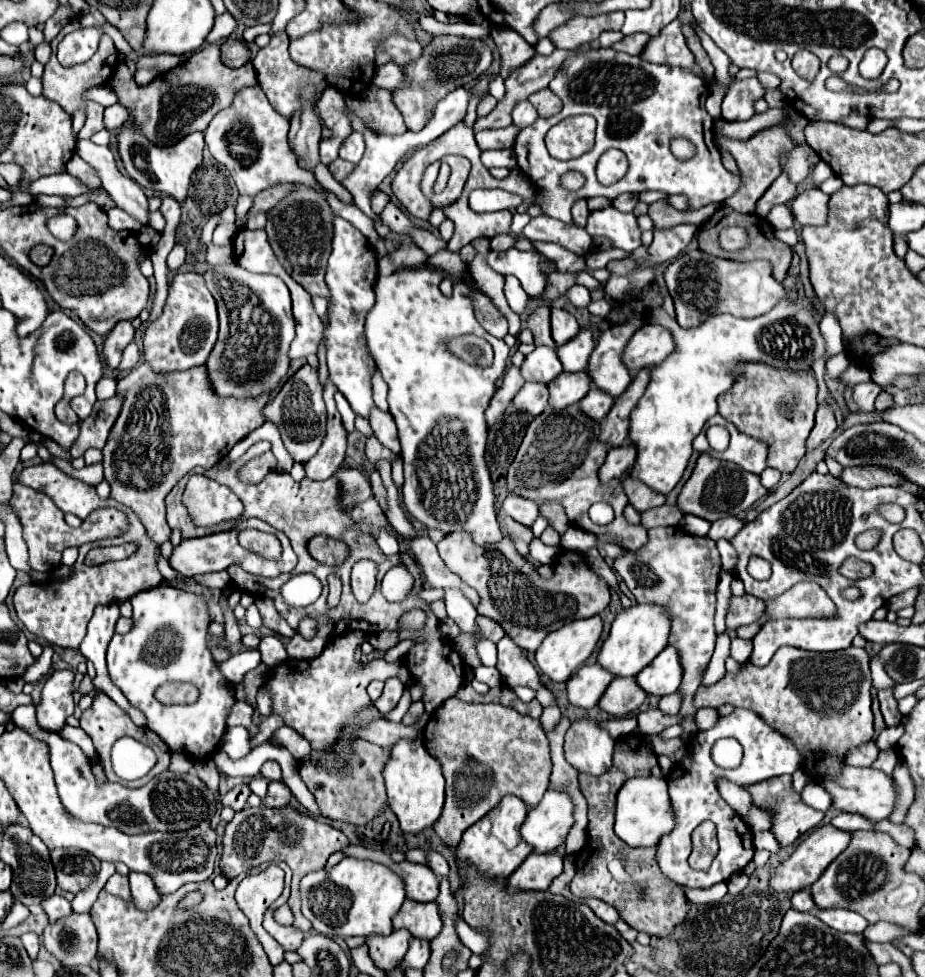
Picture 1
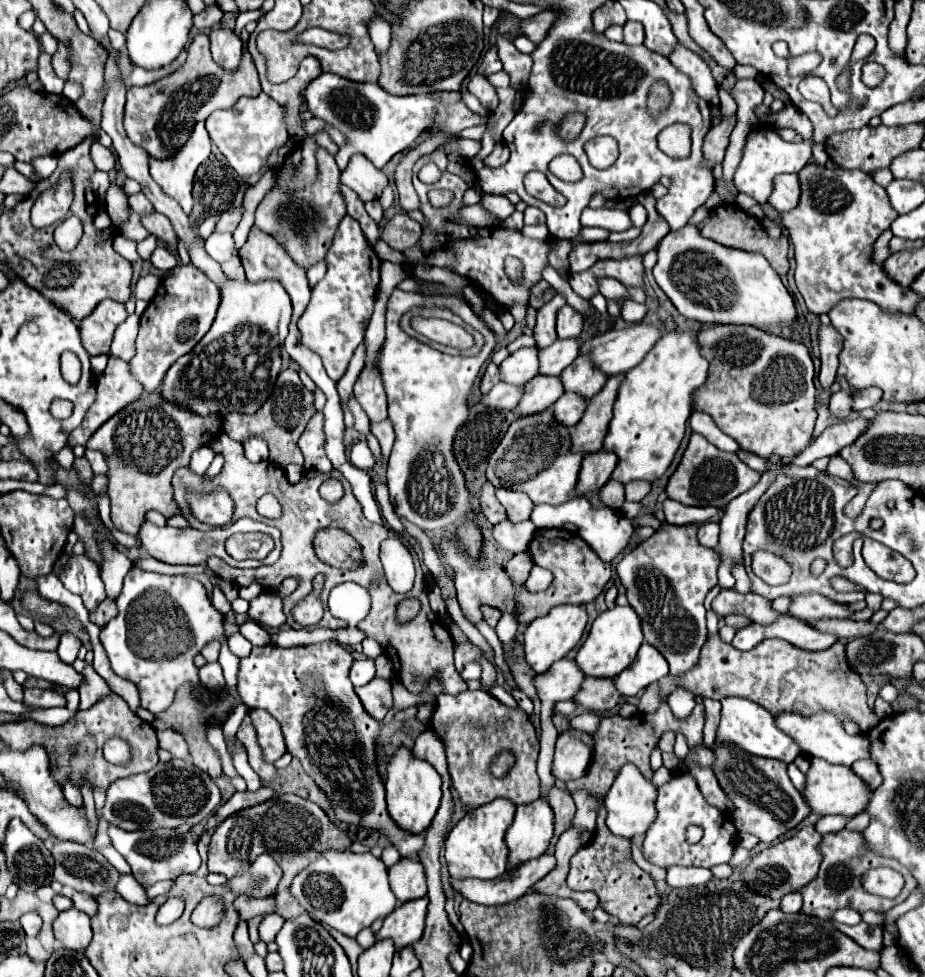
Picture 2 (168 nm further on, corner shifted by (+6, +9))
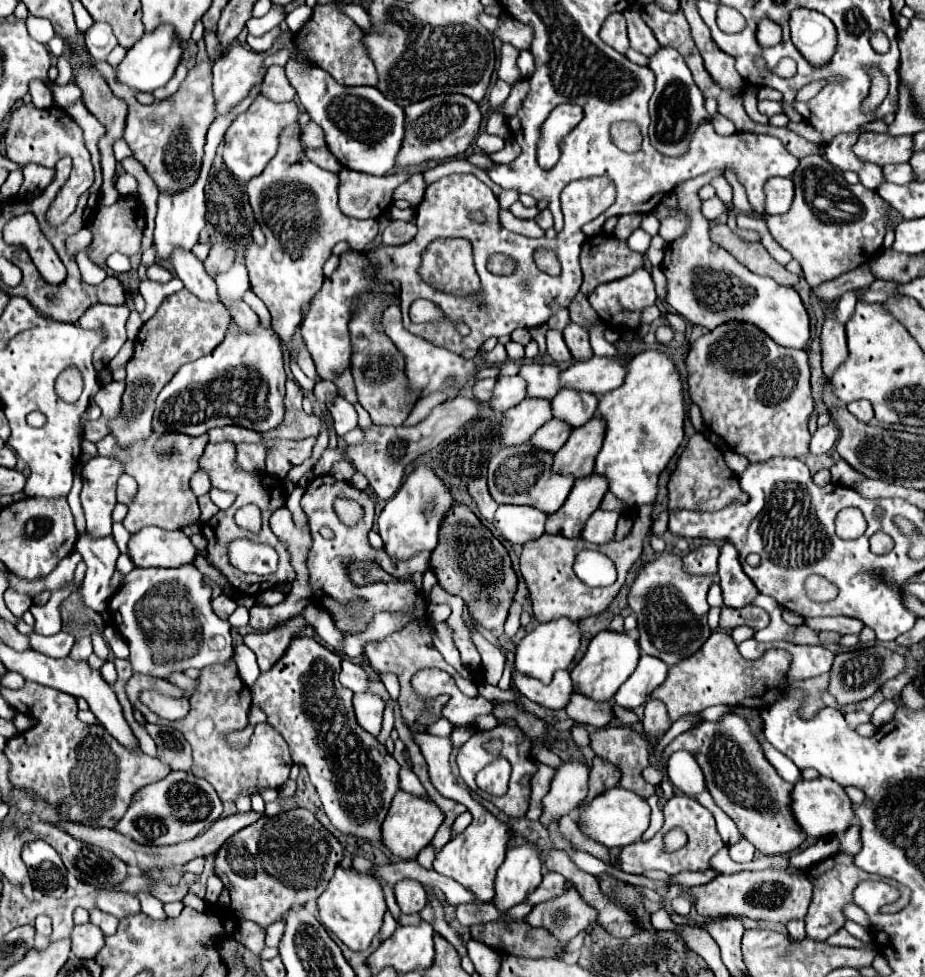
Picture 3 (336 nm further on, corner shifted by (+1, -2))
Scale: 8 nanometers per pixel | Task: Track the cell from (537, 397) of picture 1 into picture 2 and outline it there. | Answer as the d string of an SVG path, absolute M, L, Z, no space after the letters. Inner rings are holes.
M498 382L486 396L482 396L482 402L486 406L490 406L490 408L514 410L518 406L518 402L522 400L522 394L524 394L524 388L522 386Z

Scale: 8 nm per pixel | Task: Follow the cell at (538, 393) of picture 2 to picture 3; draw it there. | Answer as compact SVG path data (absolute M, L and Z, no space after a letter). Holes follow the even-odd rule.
M523 399L519 405L511 407L505 413L503 419L503 429L501 429L501 439L505 447L515 447L523 445L531 439L531 435L545 425L551 415L551 403L547 399Z

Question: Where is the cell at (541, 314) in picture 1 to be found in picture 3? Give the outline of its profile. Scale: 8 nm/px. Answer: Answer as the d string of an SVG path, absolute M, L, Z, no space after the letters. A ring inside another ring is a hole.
M547 331L547 353L555 363L571 363L573 355L567 349L563 335L559 331Z

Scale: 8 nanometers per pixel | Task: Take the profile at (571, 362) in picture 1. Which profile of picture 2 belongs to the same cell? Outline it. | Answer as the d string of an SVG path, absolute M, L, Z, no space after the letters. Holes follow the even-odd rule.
M558 338L552 346L538 352L540 358L540 374L548 376L560 376L564 368L568 368L580 352L578 338Z

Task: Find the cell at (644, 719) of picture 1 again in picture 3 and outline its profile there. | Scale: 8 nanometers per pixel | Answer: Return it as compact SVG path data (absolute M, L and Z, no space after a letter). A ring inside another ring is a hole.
M713 631L695 655L681 659L669 669L667 679L651 693L651 697L663 701L667 705L671 721L677 721L687 713L699 713L711 705L743 705L753 709L765 709L765 705L773 705L791 687L803 687L807 691L803 717L811 717L811 713L817 713L823 707L819 693L827 691L829 675L819 675L803 683L795 683L785 677L789 663L791 655L783 649L769 649L761 659L747 661L737 651L737 645L729 633Z

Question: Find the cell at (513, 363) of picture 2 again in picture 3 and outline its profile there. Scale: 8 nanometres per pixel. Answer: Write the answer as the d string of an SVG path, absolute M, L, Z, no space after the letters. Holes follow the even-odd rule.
M517 375L501 377L495 383L489 407L497 413L505 413L507 409L521 403L525 397L527 397L527 383L523 383L523 379L519 379Z

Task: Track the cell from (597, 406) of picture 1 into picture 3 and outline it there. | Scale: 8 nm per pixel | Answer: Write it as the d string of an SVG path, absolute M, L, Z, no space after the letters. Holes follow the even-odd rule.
M551 419L547 421L547 425L535 431L529 443L531 447L537 447L541 451L557 453L569 439L569 433L571 433L571 427L567 427L567 423L559 423L559 419Z

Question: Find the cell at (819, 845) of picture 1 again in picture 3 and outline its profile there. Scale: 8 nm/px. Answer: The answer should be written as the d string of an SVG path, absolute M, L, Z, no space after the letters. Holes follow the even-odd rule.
M787 869L777 871L739 871L733 875L717 875L713 881L685 891L703 917L743 915L757 921L789 923L791 919L803 919L811 903L811 881L805 875L791 875Z

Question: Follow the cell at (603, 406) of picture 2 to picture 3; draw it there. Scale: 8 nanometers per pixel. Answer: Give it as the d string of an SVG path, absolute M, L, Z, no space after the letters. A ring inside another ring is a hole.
M593 417L579 429L573 429L567 443L553 455L553 473L571 475L575 479L587 477L593 473L595 455L601 451L605 435L605 423L599 417Z

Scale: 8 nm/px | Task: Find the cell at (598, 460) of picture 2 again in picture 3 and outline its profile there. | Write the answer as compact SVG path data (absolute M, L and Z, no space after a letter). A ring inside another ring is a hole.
M589 475L587 479L577 479L567 503L555 515L547 517L545 531L551 535L579 537L587 519L599 509L603 495L607 493L607 479L601 475Z

